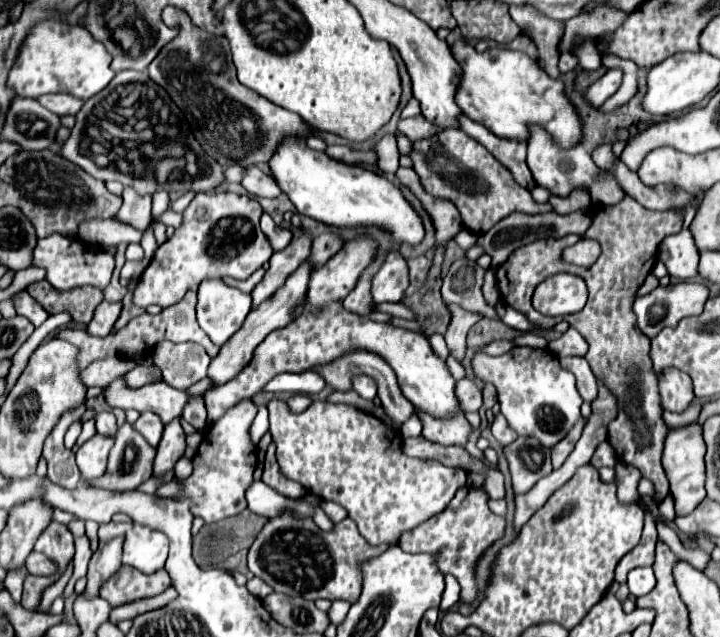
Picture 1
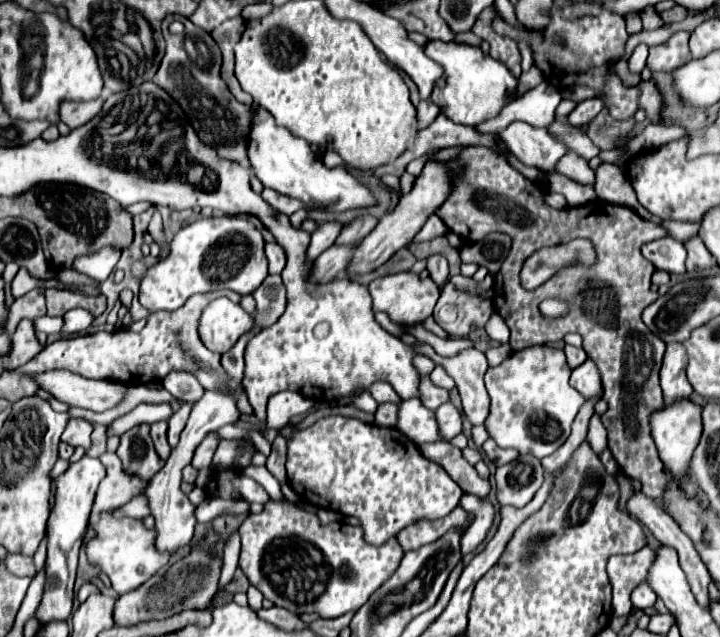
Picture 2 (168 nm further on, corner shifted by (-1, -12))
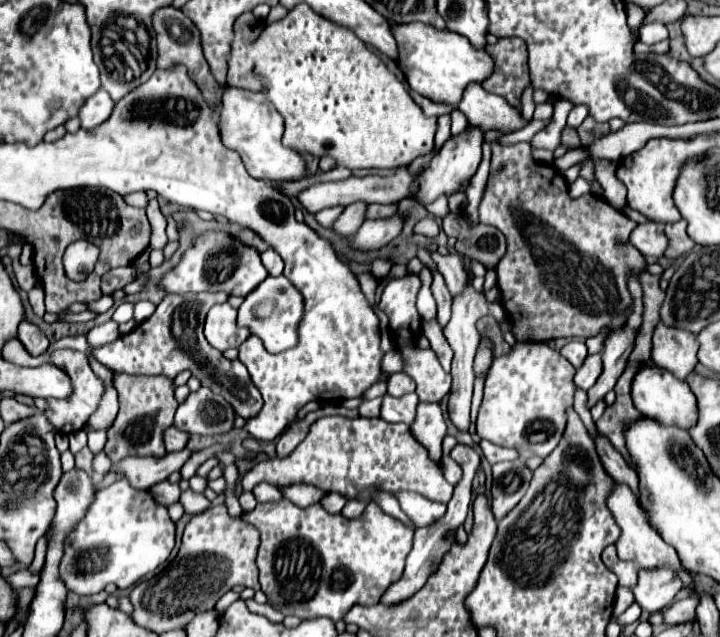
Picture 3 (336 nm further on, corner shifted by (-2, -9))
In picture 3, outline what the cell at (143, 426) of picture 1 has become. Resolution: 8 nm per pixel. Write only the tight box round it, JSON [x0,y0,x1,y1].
[163,427,189,453]

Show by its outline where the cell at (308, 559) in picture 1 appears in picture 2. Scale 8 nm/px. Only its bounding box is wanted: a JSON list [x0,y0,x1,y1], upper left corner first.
[238,500,404,618]

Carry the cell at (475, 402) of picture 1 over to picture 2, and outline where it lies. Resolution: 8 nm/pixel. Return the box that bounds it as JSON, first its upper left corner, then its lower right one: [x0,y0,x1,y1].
[436,402,462,442]

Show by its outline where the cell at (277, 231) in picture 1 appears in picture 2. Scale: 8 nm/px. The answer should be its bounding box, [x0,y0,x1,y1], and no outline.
[266,244,286,274]

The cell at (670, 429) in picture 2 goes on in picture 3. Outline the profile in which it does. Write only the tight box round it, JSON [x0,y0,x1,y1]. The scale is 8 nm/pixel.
[631,367,697,429]

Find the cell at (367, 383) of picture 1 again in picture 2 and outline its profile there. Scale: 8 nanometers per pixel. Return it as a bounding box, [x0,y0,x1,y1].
[370,382,402,404]

